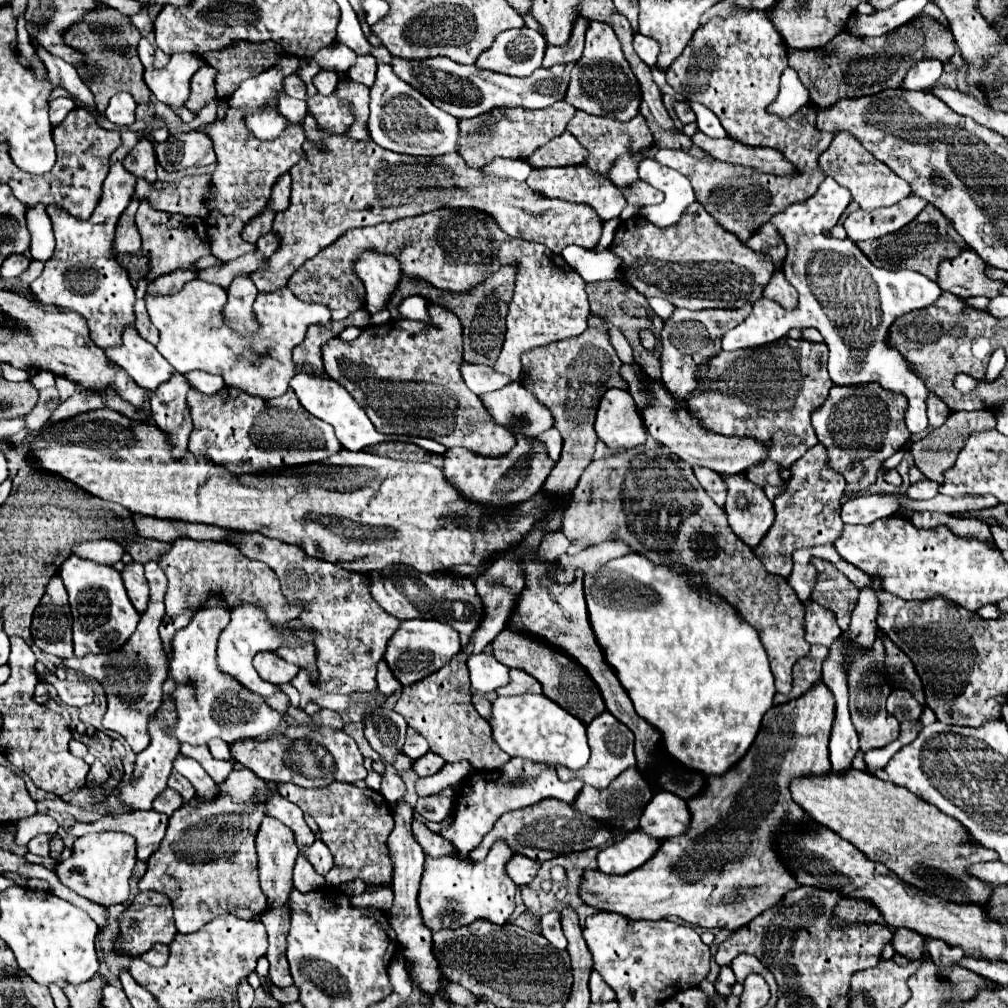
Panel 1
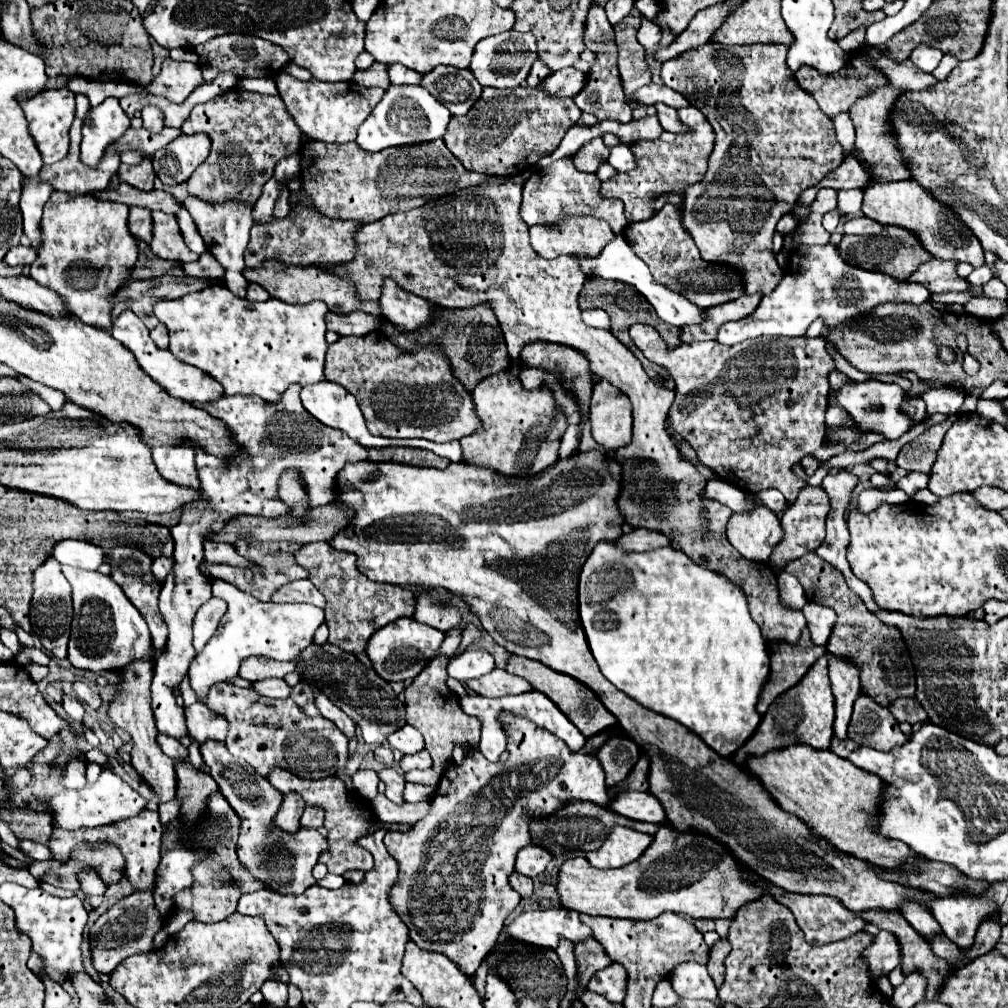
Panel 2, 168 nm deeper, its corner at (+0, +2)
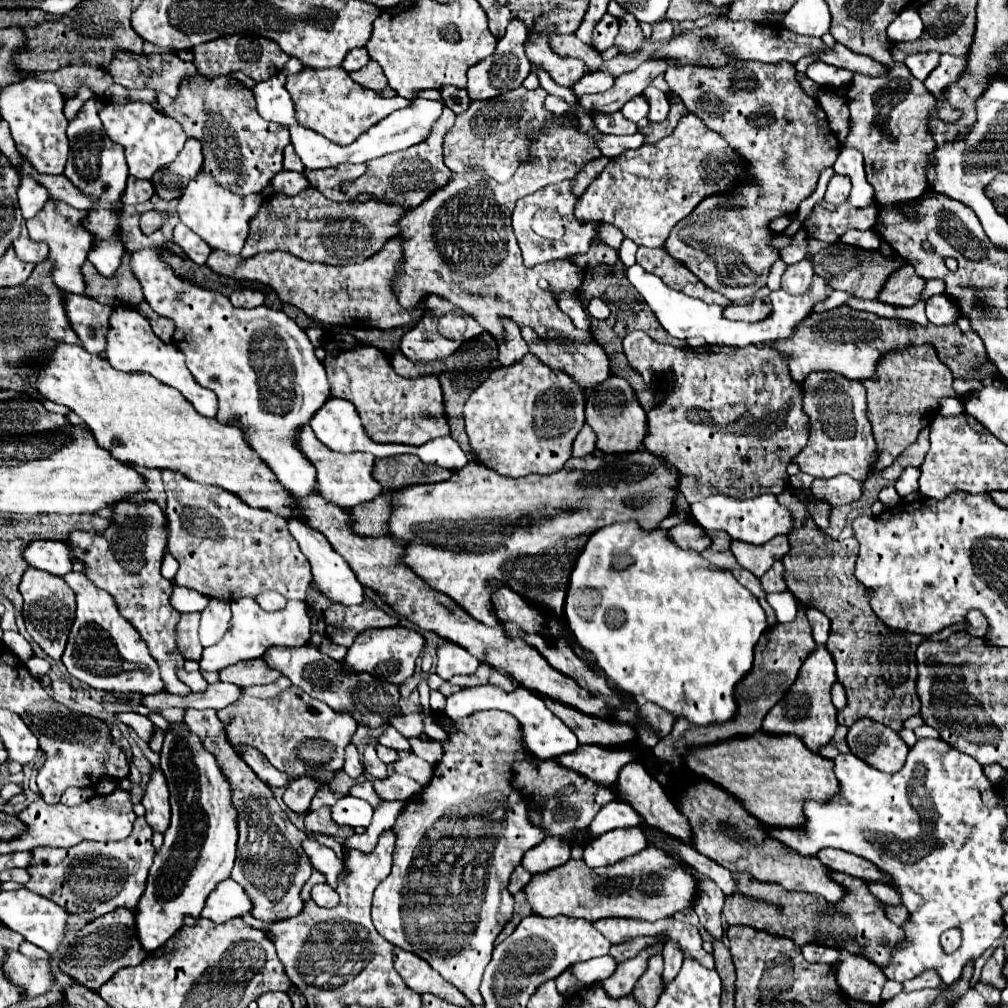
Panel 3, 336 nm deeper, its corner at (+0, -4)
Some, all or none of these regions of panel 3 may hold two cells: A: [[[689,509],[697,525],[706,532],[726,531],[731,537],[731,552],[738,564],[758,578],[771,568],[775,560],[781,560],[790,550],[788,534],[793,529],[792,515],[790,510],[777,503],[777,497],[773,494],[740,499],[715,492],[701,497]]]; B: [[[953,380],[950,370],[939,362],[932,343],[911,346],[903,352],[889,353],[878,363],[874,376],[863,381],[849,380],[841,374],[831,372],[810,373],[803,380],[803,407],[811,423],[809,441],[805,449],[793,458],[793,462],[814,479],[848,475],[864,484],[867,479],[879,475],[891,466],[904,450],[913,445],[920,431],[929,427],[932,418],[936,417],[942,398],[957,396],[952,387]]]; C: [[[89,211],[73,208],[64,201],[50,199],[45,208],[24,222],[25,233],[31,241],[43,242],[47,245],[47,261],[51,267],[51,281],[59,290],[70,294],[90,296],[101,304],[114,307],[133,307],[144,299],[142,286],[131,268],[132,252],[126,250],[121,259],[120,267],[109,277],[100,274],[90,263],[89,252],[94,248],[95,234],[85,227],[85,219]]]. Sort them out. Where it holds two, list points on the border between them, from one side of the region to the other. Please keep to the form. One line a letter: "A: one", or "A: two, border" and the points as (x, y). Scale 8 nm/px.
A: two, border (787, 535), (781, 533), (759, 544), (734, 538), (731, 539)
B: two, border (862, 381), (861, 384), (866, 392), (866, 414), (877, 448), (876, 473)
C: two, border (88, 260), (81, 265), (82, 275), (86, 284), (85, 294)

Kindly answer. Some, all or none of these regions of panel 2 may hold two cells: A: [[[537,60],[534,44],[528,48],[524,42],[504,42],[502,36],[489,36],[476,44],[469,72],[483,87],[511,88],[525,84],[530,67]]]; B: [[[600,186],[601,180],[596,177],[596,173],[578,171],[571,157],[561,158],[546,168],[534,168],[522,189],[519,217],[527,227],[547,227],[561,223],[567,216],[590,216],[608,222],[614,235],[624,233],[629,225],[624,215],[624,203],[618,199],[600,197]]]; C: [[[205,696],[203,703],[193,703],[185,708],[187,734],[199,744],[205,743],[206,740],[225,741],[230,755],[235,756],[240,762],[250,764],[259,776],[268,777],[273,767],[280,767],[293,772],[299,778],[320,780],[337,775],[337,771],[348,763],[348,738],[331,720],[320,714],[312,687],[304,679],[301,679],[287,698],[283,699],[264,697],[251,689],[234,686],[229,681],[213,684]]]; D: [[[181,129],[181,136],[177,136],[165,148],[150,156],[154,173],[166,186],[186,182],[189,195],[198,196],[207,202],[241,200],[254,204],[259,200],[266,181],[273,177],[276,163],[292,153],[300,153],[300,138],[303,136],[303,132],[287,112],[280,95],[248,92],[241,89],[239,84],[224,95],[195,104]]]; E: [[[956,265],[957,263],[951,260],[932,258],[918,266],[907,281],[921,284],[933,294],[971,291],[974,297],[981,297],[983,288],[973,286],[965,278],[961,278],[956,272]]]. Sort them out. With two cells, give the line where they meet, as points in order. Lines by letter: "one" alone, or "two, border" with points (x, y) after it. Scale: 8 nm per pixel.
A: one
B: one
C: two, border (204, 702), (212, 712), (221, 715), (226, 721), (227, 732), (225, 740)
D: two, border (183, 133), (202, 132), (209, 137), (210, 142), (207, 157), (193, 171), (187, 181)
E: one

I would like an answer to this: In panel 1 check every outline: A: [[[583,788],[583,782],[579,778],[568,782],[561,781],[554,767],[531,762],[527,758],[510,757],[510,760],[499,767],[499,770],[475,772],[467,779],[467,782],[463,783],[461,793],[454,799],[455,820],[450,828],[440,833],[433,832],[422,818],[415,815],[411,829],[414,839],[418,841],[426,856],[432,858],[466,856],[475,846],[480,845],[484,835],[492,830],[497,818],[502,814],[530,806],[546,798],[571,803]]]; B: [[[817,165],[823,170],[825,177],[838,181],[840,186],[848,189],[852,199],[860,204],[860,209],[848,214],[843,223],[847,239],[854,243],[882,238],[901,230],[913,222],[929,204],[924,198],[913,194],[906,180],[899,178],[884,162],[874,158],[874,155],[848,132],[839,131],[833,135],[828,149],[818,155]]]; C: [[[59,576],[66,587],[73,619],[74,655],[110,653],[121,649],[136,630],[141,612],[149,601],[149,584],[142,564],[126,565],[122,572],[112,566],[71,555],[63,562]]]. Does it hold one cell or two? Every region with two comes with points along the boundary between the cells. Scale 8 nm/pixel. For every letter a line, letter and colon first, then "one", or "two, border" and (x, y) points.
A: two, border (439, 833), (451, 843), (458, 855)
B: two, border (912, 193), (892, 205), (880, 206), (869, 210), (860, 209)
C: two, border (121, 573), (120, 577), (126, 593), (133, 607), (140, 613)

